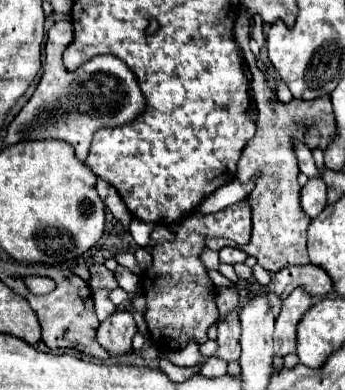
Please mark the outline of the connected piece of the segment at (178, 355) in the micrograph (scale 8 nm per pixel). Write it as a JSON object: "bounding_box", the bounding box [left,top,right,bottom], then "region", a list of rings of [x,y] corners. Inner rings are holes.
{"bounding_box":[168,341,202,367],"region":[[[190,341],[182,351],[174,351],[174,353],[168,353],[168,359],[180,367],[192,367],[196,365],[200,359],[202,359],[202,353],[200,353],[200,345],[196,341]]]}

